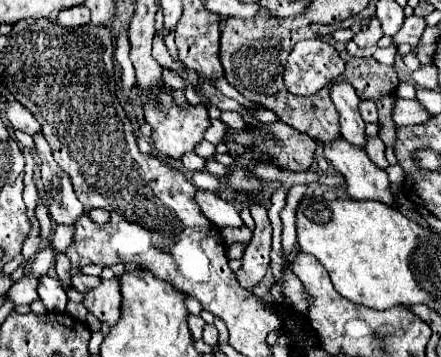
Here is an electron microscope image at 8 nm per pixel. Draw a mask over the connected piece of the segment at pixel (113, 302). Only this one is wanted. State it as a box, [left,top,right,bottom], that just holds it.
[83,280,121,326]

